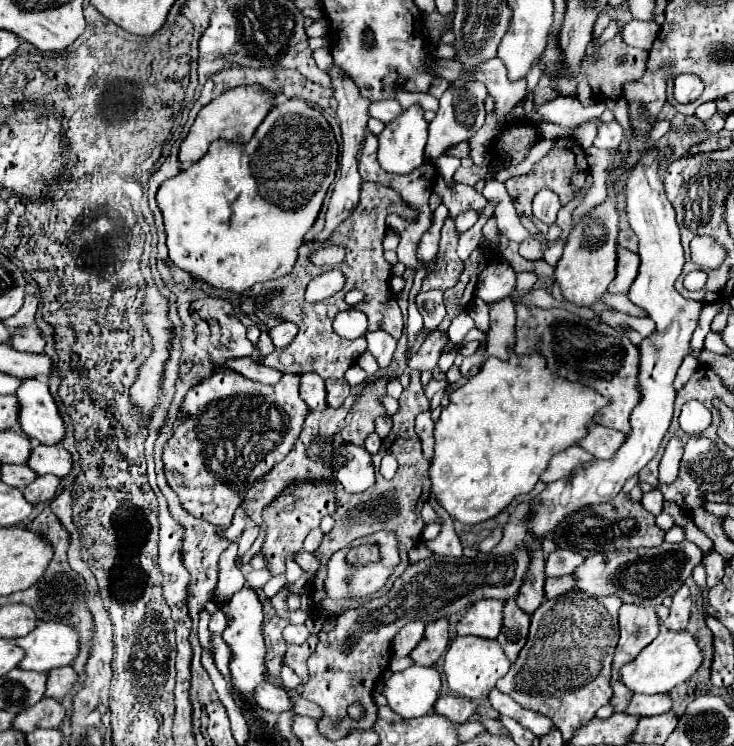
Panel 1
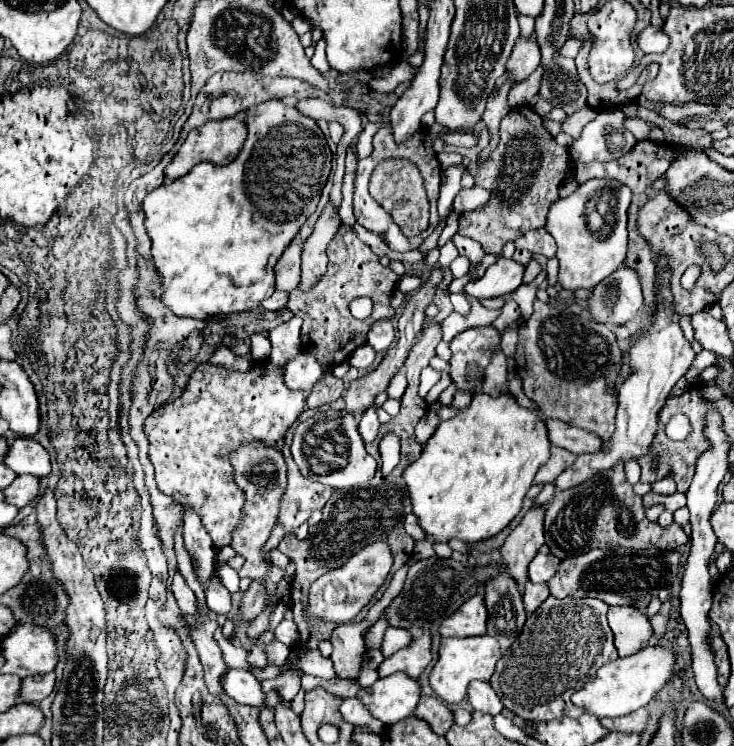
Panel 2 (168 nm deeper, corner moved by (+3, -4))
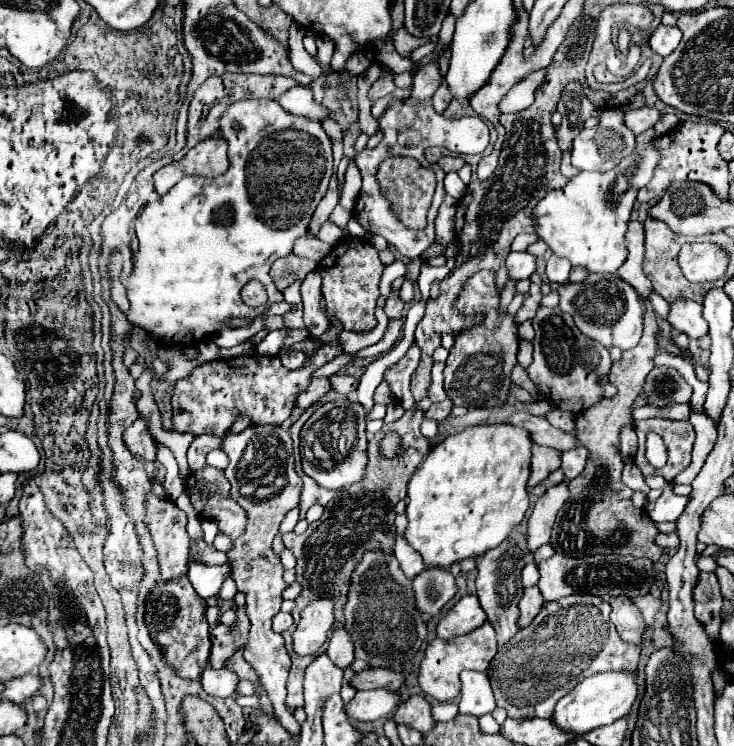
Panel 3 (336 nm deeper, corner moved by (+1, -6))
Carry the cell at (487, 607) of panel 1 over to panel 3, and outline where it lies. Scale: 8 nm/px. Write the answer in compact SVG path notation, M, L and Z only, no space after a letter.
M466 595L446 613L444 619L440 619L438 637L452 639L452 637L466 635L466 633L474 631L476 627L482 627L484 621L486 621L486 615L484 615L476 595Z

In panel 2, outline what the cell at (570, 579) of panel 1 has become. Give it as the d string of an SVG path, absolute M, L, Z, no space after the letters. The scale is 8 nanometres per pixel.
M526 583L524 585L524 609L526 609L526 613L534 613L538 607L540 607L540 603L550 595L550 591L546 589L546 583Z

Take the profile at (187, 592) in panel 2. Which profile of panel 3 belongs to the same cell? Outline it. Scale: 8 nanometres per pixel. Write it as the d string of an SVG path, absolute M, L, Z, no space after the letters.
M154 493L148 495L148 529L158 547L160 581L172 581L188 571L190 537L186 533L186 513L172 501L162 501Z

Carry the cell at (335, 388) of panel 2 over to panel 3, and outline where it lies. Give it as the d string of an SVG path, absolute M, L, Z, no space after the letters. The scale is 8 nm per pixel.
M318 377L318 379L312 379L308 389L304 393L298 395L298 407L312 407L316 401L320 401L328 391L332 391L332 385L328 383L326 377Z

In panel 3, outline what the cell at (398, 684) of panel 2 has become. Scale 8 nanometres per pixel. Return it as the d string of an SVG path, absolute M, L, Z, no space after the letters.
M372 689L358 691L350 705L346 705L346 713L356 721L380 721L396 713L396 707L402 703L400 691L388 689Z

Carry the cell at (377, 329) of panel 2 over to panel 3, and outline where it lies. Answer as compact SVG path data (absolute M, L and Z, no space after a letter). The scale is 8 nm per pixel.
M398 291L390 293L388 301L386 301L386 315L390 319L402 319L404 317L404 303L398 299Z

